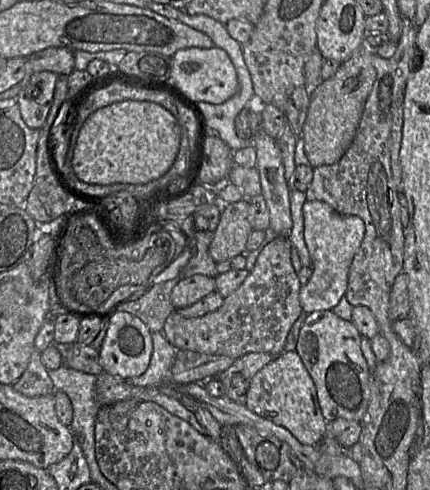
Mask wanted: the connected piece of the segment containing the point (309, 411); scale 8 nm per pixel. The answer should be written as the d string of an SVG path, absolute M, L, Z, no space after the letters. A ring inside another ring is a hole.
M295 350L283 351L254 375L245 405L253 413L290 431L303 445L315 446L328 433L328 422L321 412L314 382Z

